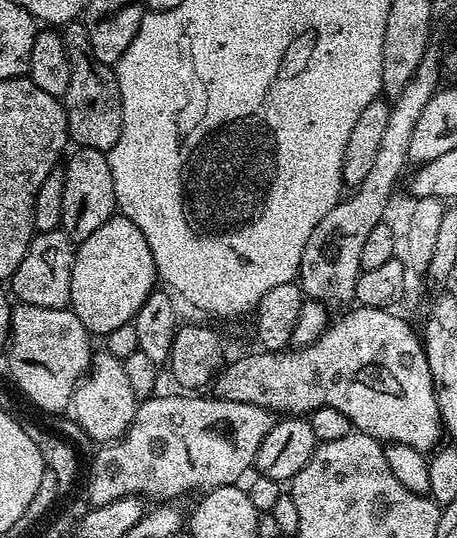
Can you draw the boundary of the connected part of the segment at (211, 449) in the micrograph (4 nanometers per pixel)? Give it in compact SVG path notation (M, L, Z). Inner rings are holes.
M197 393L161 394L138 402L135 421L131 421L122 439L96 448L97 456L89 471L89 499L93 507L102 507L128 495L157 499L153 501L177 501L180 495L188 491L232 487L241 481L248 467L252 468L256 464L259 445L263 445L263 437L267 437L273 428L274 412L239 401L216 397L200 399L202 396Z

